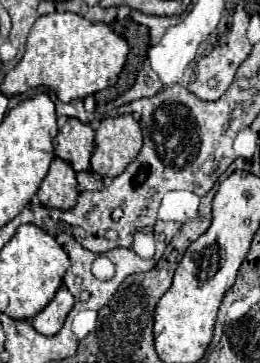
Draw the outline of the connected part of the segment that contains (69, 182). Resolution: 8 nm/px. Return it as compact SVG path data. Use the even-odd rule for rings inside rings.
M62 158L52 160L48 174L40 184L38 198L48 208L60 208L60 210L74 208L78 198L78 184L76 184L76 172L72 170L70 162Z

